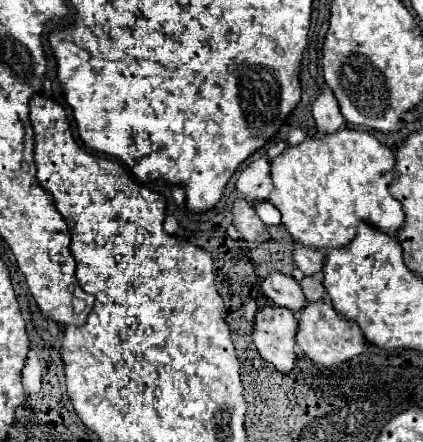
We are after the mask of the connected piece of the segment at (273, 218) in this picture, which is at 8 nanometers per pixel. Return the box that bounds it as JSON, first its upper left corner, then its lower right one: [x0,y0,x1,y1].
[256,202,280,226]

